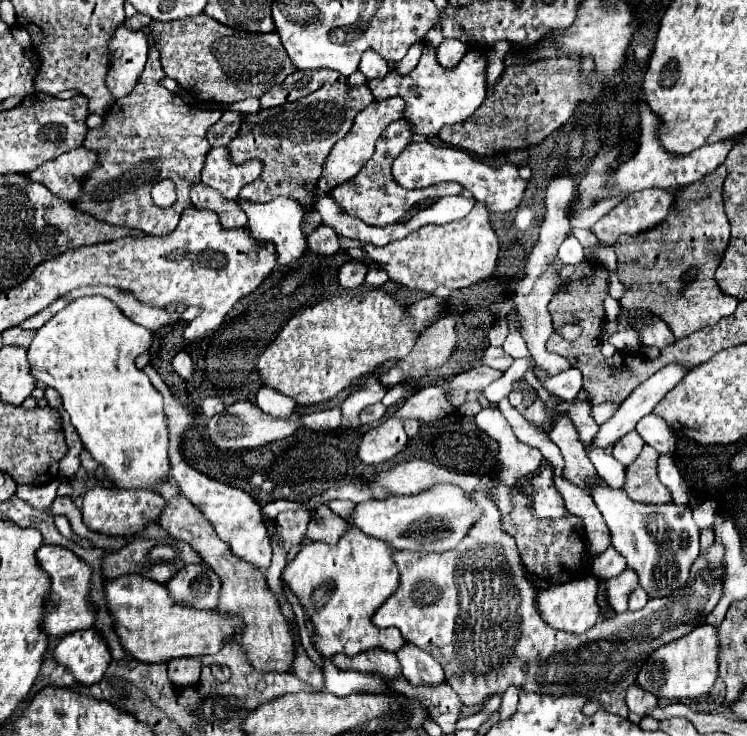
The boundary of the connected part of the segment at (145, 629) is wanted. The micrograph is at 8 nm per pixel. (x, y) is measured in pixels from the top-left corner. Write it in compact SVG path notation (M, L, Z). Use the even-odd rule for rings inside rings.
M128 574L106 582L106 608L114 618L114 630L122 648L144 664L170 662L184 656L216 654L226 636L234 636L242 628L236 616L224 616L218 610L194 610L178 606L164 584L152 582L140 574Z

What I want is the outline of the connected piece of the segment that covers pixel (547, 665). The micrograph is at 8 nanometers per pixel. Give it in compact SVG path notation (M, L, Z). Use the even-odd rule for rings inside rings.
M482 490L482 492L474 492L472 502L482 508L484 516L480 516L480 520L476 520L476 526L472 526L472 528L468 530L468 534L466 534L464 540L458 544L458 548L452 548L452 550L448 550L448 552L432 552L432 554L408 552L408 550L394 550L392 560L396 562L396 568L398 568L398 572L400 572L400 586L398 586L398 590L374 612L374 616L372 616L372 622L374 622L376 626L380 626L380 628L396 626L396 628L402 632L402 636L404 636L406 642L412 642L412 644L418 646L420 650L432 654L432 656L440 662L440 666L444 668L446 680L448 680L448 684L456 690L456 694L460 696L462 704L480 706L480 704L484 704L484 700L486 700L488 696L492 696L492 694L500 694L500 696L502 696L508 686L518 686L518 688L524 688L524 690L528 690L528 692L550 694L550 696L562 696L562 694L584 696L584 698L588 698L588 704L586 704L586 708L584 708L584 714L594 714L598 708L604 708L606 712L612 712L612 714L618 714L618 716L628 718L628 712L630 712L630 710L628 710L628 706L626 706L626 702L624 702L626 688L636 680L636 674L638 674L638 670L642 668L644 660L648 660L648 656L650 656L656 648L660 648L660 646L664 646L664 644L668 644L668 642L672 642L672 640L676 640L676 638L680 638L680 636L686 636L688 632L692 632L692 628L704 624L706 616L708 616L708 614L714 610L714 606L720 602L722 588L724 588L724 586L722 586L722 584L724 584L724 582L722 582L722 580L724 580L724 562L722 562L720 556L714 556L714 554L712 554L712 556L708 556L708 558L706 558L706 556L704 556L704 558L698 558L698 560L692 564L692 568L690 568L692 574L690 574L688 584L686 584L684 588L678 588L678 590L676 590L672 596L668 596L668 598L650 598L648 604L646 604L642 610L638 610L638 612L626 610L626 612L622 612L622 614L614 614L612 618L600 618L600 620L590 628L590 632L584 632L584 634L568 634L568 632L554 630L554 628L550 628L548 624L544 624L544 620L536 614L536 612L538 612L538 610L536 610L536 586L534 586L534 584L524 576L524 572L522 572L522 560L520 560L520 554L518 554L518 550L516 550L516 544L512 542L512 536L504 534L504 532L498 528L498 524L500 524L500 510L498 510L498 506L494 504L494 500L492 500L484 490Z

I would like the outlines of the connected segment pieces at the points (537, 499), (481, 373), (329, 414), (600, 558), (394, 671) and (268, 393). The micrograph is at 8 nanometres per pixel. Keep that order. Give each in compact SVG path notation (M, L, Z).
M542 472L536 480L530 480L532 484L526 488L526 492L532 498L532 510L538 518L550 518L550 520L558 520L566 514L570 514L564 506L562 496L558 494L558 490L554 488L554 472Z
M476 366L468 372L454 376L452 382L450 382L450 388L452 390L466 390L468 398L474 400L480 394L480 390L484 390L492 380L498 380L500 376L502 376L500 372L496 372L488 366Z
M340 408L313 412L301 416L302 428L314 432L332 432L340 426Z
M608 546L606 552L598 554L594 560L592 560L592 574L598 576L598 578L612 578L612 576L618 576L626 570L626 560L624 556L620 556L616 552L616 548Z
M370 650L370 652L362 652L354 658L346 658L344 664L340 662L340 668L370 672L370 674L384 674L386 678L402 676L400 662L396 660L396 656L390 652L382 652L382 650Z
M260 388L256 394L256 404L274 418L286 418L288 414L294 414L294 402L272 388Z

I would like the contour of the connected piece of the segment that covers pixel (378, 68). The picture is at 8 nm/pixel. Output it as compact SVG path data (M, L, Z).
M364 52L364 56L360 58L360 68L358 68L368 80L374 78L382 78L388 72L388 62L378 54L378 52Z

